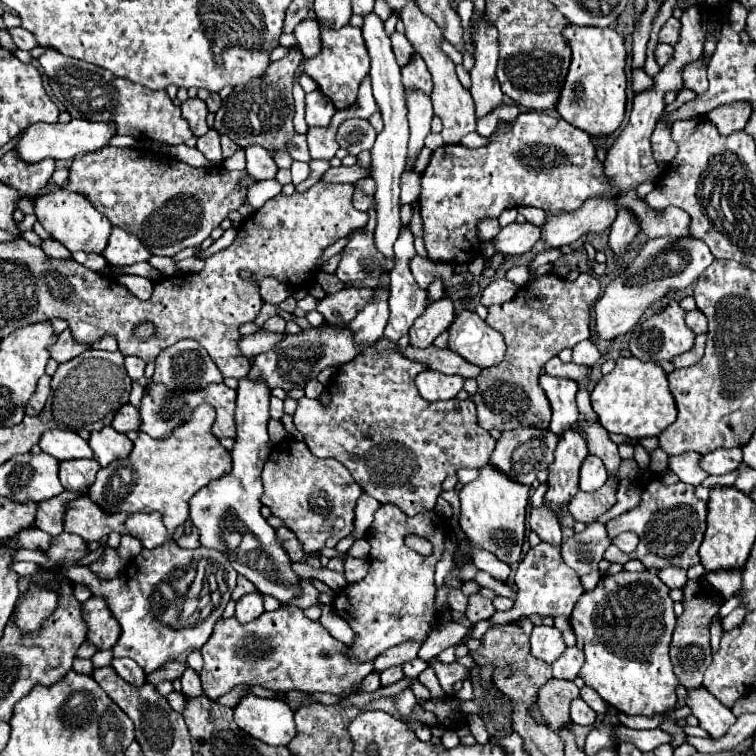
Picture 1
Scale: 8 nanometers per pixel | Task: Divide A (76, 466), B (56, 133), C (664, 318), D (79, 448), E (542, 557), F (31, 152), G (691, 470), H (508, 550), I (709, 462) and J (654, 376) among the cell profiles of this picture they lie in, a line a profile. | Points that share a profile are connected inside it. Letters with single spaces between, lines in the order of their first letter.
A
B F
C
D
E
G
H
I
J

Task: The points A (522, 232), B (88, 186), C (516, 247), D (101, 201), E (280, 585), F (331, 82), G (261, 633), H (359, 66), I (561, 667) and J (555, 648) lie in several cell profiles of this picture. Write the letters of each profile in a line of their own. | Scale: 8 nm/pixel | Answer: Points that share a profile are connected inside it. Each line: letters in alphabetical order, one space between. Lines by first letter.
A C
B D
E
F H
G
I
J

